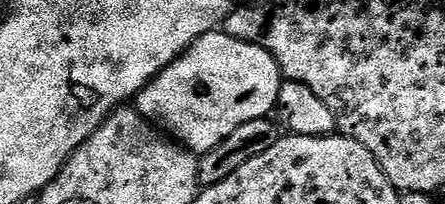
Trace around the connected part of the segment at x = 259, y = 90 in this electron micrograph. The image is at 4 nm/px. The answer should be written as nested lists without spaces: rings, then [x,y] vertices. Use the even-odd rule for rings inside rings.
[[[214,32],[203,35],[191,49],[180,54],[167,68],[163,68],[159,76],[152,78],[137,93],[135,109],[158,130],[172,136],[185,149],[200,156],[227,140],[227,136],[231,136],[235,128],[243,128],[243,124],[251,124],[251,120],[270,117],[277,109],[282,81],[277,61],[266,50],[243,40],[235,40],[230,34]]]

